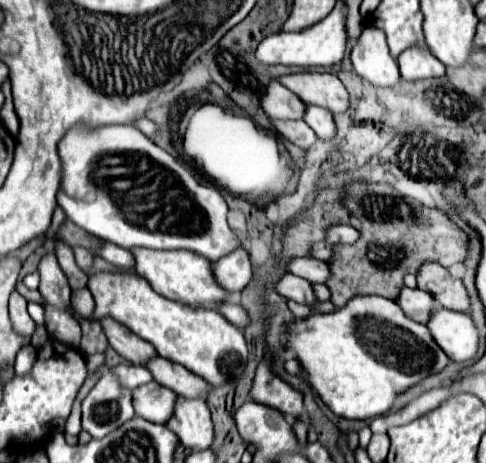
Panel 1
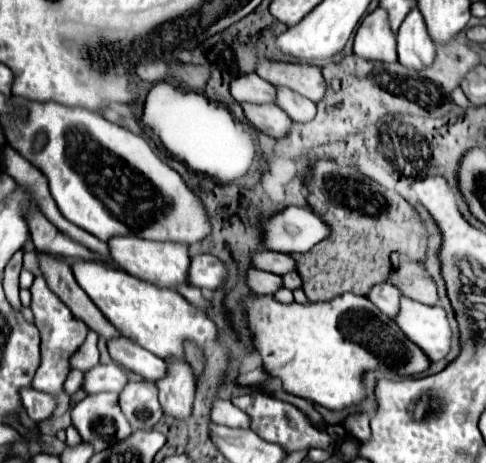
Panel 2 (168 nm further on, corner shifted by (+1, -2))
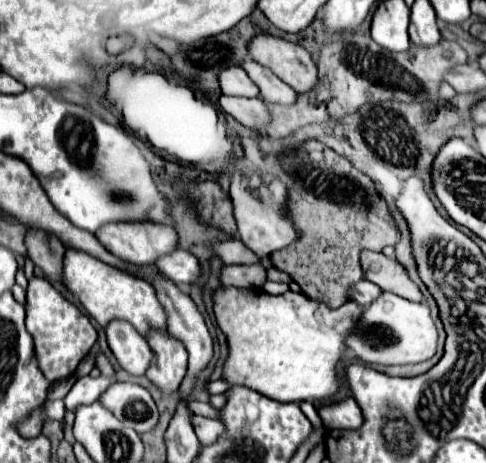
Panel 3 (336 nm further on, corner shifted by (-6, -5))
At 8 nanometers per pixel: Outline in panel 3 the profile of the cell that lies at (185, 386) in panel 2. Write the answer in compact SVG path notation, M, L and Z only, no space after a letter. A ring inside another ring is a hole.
M155 331L147 343L153 351L153 359L145 377L163 393L177 391L187 373L187 349L179 339L171 339L167 331Z

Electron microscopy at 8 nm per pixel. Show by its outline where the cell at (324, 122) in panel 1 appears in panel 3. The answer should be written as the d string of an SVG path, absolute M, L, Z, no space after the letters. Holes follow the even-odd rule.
M247 57L241 67L247 71L247 75L251 77L251 81L259 87L261 97L271 101L271 103L281 103L281 105L291 105L297 99L297 93L283 83L277 75L273 75L271 69L255 63L251 57Z

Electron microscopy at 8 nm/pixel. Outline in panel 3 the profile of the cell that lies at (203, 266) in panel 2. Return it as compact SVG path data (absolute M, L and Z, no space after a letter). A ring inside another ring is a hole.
M175 249L171 251L171 255L163 255L163 259L159 259L157 269L167 275L167 279L171 279L173 283L183 283L189 285L199 277L199 263L197 259L183 251L183 249Z

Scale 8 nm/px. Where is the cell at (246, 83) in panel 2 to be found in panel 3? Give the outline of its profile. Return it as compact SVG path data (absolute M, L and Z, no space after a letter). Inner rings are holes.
M227 67L227 71L221 71L219 87L223 95L239 95L239 97L259 95L259 87L249 79L249 75L241 67Z

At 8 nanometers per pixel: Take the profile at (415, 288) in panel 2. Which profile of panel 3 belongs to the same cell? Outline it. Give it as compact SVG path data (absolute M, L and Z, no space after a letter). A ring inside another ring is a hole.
M363 251L361 267L363 267L363 279L381 287L381 291L395 293L409 301L423 299L419 287L407 277L407 271L395 259L385 257L383 253Z

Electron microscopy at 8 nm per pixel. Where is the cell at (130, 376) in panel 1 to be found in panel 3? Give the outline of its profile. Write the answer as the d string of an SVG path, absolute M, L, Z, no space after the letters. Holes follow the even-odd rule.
M79 377L75 381L75 385L71 387L71 391L65 395L65 407L67 409L75 409L79 405L89 405L93 401L99 399L99 395L111 385L115 383L115 377Z

